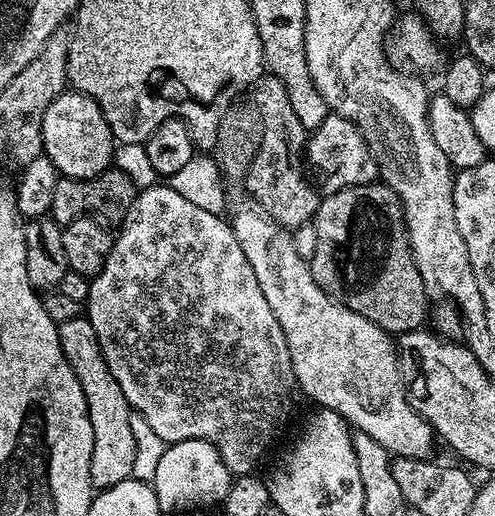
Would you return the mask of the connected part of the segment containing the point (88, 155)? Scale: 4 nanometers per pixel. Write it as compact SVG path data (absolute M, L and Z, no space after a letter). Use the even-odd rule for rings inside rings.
M68 89L45 111L42 125L43 154L53 161L60 176L69 179L92 179L112 166L117 144L97 101L80 91Z

